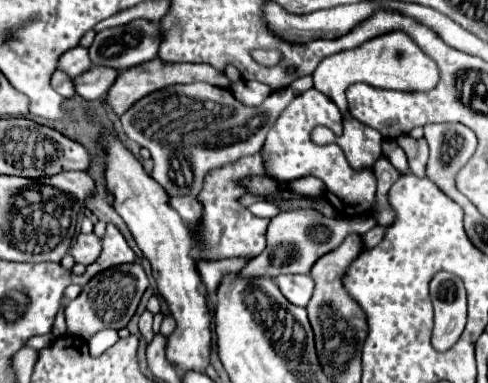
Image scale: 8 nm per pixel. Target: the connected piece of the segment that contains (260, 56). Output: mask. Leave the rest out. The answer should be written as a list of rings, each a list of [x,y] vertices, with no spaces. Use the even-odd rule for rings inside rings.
[[[256,49],[251,52],[251,56],[253,56],[253,59],[257,60],[258,63],[267,67],[272,67],[278,64],[282,57],[281,53],[277,49],[273,50]]]

